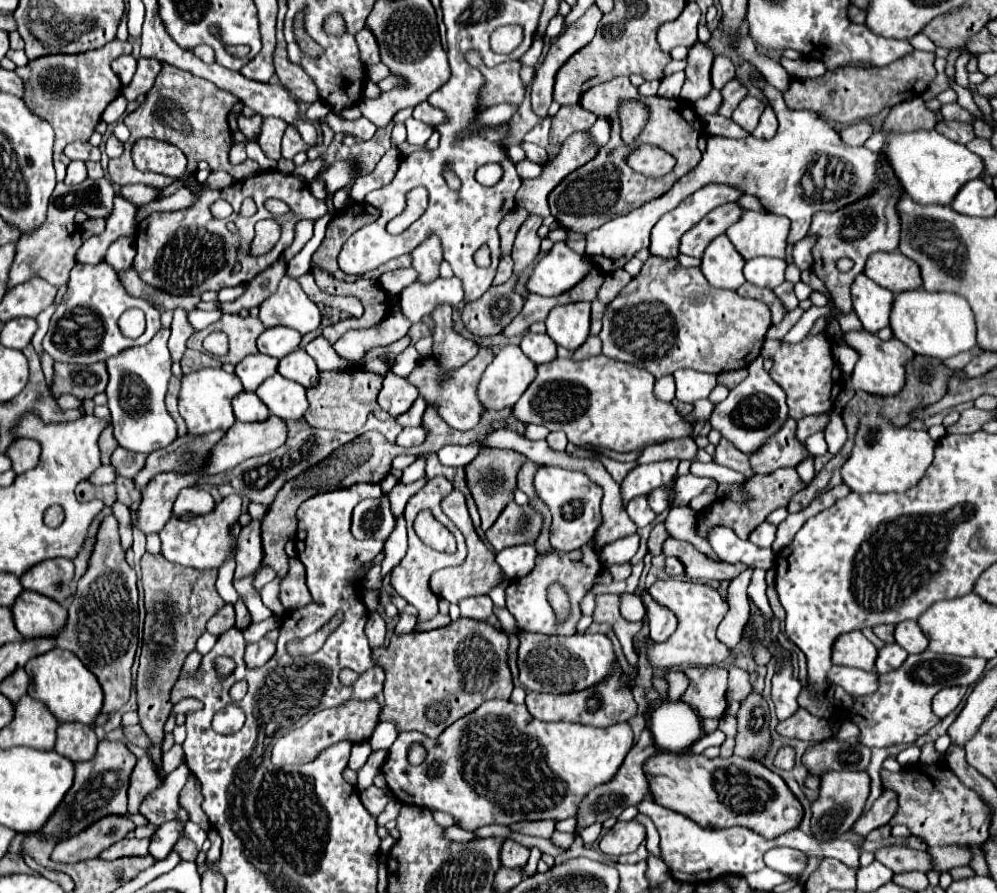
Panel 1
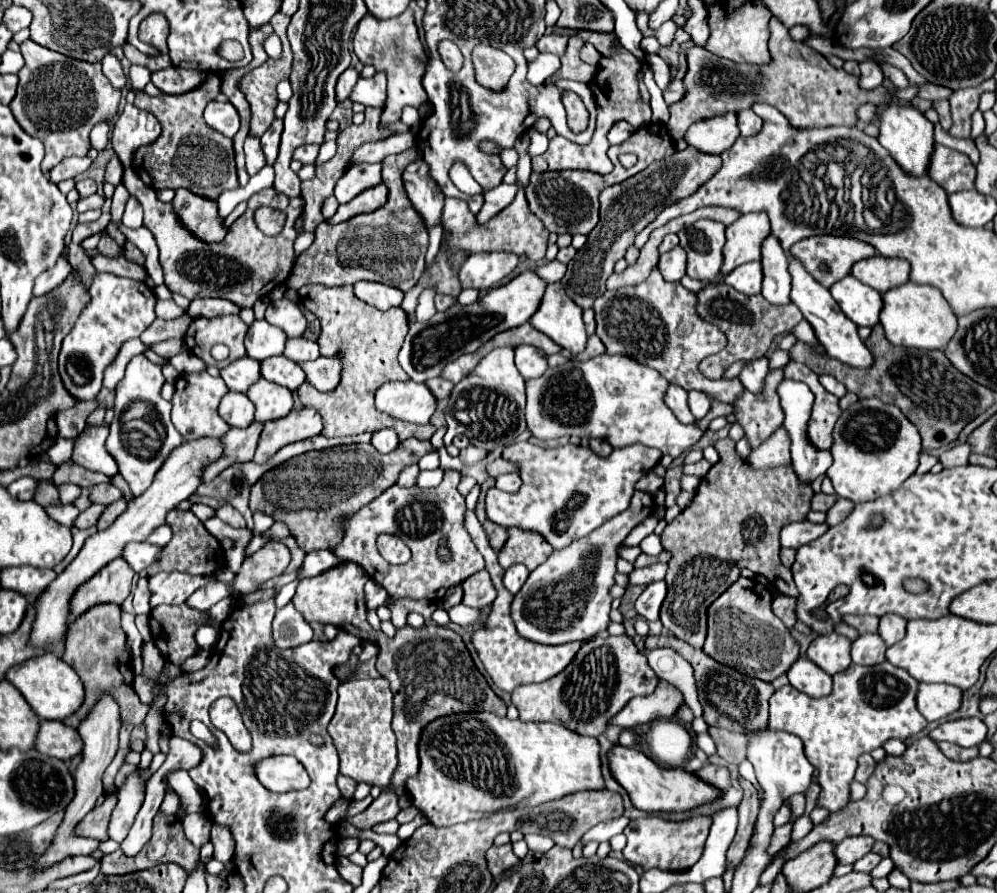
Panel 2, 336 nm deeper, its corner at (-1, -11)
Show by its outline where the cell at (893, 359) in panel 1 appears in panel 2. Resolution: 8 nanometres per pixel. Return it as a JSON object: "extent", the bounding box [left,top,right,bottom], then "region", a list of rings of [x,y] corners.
{"extent":[790,261,874,369],"region":[[[790,261],[790,275],[792,275],[792,293],[790,293],[790,299],[792,299],[794,305],[798,305],[798,309],[804,315],[804,319],[814,327],[816,337],[822,343],[822,347],[826,349],[826,353],[832,359],[838,359],[840,363],[846,363],[850,367],[870,369],[874,365],[874,355],[864,345],[864,341],[858,337],[858,327],[850,319],[846,319],[846,315],[842,315],[842,311],[840,311],[838,303],[834,303],[834,297],[830,295],[830,291],[826,287],[822,287],[804,269],[804,265],[800,261]]]}

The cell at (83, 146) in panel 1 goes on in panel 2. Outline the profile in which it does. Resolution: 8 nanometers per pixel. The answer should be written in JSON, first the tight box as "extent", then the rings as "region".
{"extent":[50,157,92,183],"region":[[[66,157],[62,163],[58,163],[52,171],[50,171],[50,181],[60,183],[62,179],[70,179],[70,177],[78,177],[80,173],[84,173],[90,167],[92,159],[90,157]]]}

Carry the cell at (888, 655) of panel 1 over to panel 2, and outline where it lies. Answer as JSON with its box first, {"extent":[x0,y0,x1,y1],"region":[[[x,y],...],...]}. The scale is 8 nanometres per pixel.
{"extent":[852,635,886,665],"region":[[[860,635],[852,643],[852,661],[856,665],[878,665],[886,661],[886,645],[880,635]]]}

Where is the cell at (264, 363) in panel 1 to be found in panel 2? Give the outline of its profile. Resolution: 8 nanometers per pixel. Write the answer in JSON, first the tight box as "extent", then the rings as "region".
{"extent":[220,357,262,393],"region":[[[242,357],[242,359],[232,361],[220,373],[222,373],[222,379],[226,381],[228,389],[238,391],[238,393],[246,393],[252,387],[252,383],[256,383],[262,377],[260,363],[250,357]]]}

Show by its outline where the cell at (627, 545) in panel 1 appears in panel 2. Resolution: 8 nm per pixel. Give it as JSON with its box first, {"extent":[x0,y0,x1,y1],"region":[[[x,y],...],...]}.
{"extent":[640,533,662,555],"region":[[[656,533],[644,537],[644,539],[640,541],[640,549],[642,549],[642,553],[646,553],[646,555],[660,555],[660,553],[662,553],[660,537],[658,537]]]}

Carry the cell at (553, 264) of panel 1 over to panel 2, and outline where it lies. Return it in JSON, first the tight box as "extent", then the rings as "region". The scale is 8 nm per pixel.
{"extent":[398,271,548,383],"region":[[[524,271],[518,277],[514,277],[510,283],[490,289],[480,301],[468,307],[456,303],[454,307],[436,313],[428,323],[412,321],[398,357],[402,369],[408,373],[412,381],[418,383],[436,377],[438,371],[442,371],[442,367],[446,365],[446,361],[456,359],[462,353],[476,351],[482,343],[492,339],[496,333],[528,323],[534,311],[538,311],[546,285],[548,283],[542,277],[538,277],[534,271]]]}

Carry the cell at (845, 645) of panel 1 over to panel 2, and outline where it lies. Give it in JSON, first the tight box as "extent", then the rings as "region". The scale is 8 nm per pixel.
{"extent":[808,633,852,675],"region":[[[838,633],[816,637],[808,647],[808,657],[828,675],[836,675],[838,671],[846,671],[846,667],[852,665],[850,645],[850,639]]]}

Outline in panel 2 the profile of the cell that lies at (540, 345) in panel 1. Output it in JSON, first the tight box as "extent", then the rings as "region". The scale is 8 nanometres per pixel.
{"extent":[516,345,546,379],"region":[[[520,345],[516,347],[516,367],[524,379],[540,377],[546,369],[546,355],[534,345]]]}

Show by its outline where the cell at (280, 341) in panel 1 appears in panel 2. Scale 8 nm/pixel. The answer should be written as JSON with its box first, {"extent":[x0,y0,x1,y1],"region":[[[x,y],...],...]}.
{"extent":[246,321,286,361],"region":[[[254,321],[246,335],[246,355],[264,361],[274,355],[282,355],[286,347],[286,333],[280,327],[274,327],[266,321]]]}

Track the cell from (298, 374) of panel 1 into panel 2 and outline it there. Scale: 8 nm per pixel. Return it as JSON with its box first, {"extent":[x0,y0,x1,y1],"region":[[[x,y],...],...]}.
{"extent":[262,355,306,391],"region":[[[284,355],[264,359],[262,361],[262,377],[272,383],[278,383],[290,391],[296,391],[306,381],[302,367],[290,359],[286,359]]]}

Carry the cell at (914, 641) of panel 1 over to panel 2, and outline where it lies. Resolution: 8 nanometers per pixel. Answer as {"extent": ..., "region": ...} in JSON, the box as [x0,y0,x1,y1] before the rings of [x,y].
{"extent":[880,615,906,647],"region":[[[884,615],[882,619],[880,619],[880,637],[884,639],[884,643],[888,645],[888,647],[892,647],[894,643],[898,643],[898,641],[902,641],[904,639],[904,635],[906,635],[906,619],[902,619],[900,615]]]}

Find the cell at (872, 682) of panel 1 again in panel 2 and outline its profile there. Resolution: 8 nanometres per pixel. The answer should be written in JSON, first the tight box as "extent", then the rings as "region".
{"extent":[786,657,832,697],"region":[[[800,657],[788,669],[786,675],[792,687],[810,697],[826,697],[832,691],[832,677],[826,671],[822,671],[816,663],[812,663],[808,657]]]}

